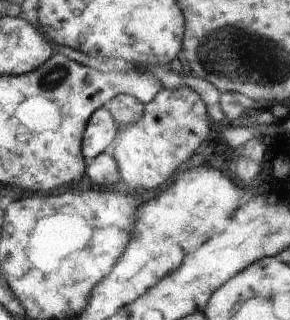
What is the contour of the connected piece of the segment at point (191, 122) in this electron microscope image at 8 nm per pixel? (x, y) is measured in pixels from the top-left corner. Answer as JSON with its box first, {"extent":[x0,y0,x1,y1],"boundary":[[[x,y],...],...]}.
{"extent":[113,84,209,194],"boundary":[[[185,84],[173,90],[162,88],[151,102],[144,104],[140,120],[118,130],[114,138],[113,158],[118,166],[122,186],[142,194],[168,182],[168,178],[172,178],[172,174],[209,139],[209,122],[205,102],[193,89]]]}

